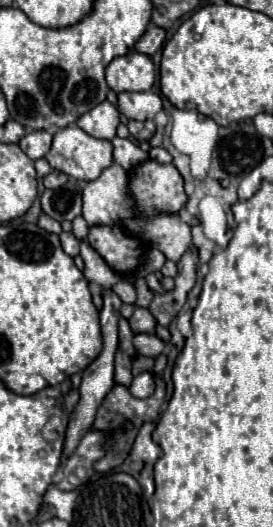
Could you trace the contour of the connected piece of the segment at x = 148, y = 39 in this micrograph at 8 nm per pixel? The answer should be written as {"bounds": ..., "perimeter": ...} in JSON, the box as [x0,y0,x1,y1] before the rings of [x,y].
{"bounds":[136,25,166,55],"perimeter":[[[150,25],[146,29],[146,33],[138,39],[136,51],[144,53],[144,55],[154,55],[156,51],[162,49],[164,39],[166,39],[166,31],[162,27],[158,27],[158,25]]]}

